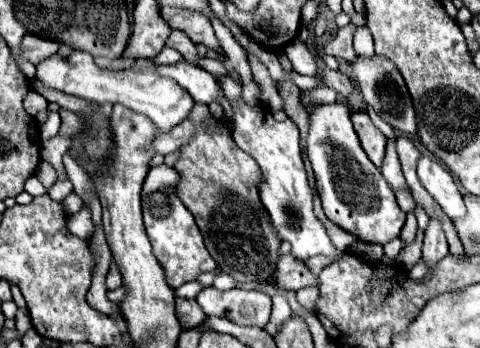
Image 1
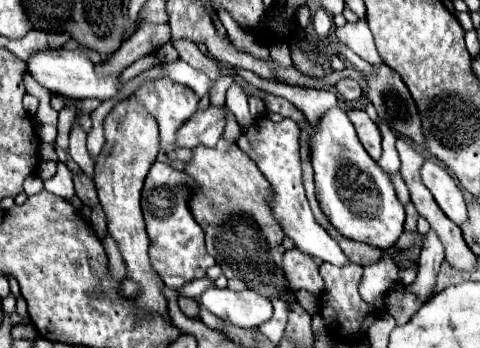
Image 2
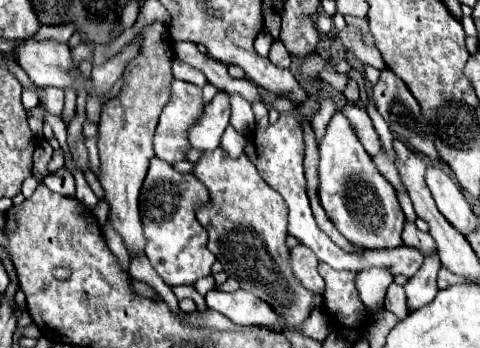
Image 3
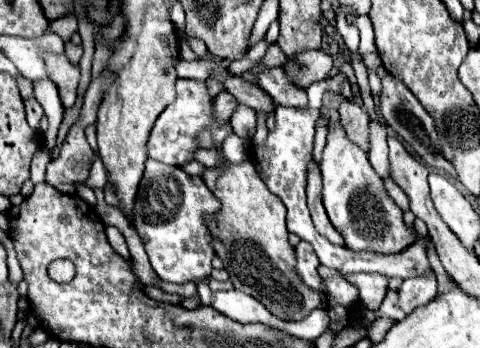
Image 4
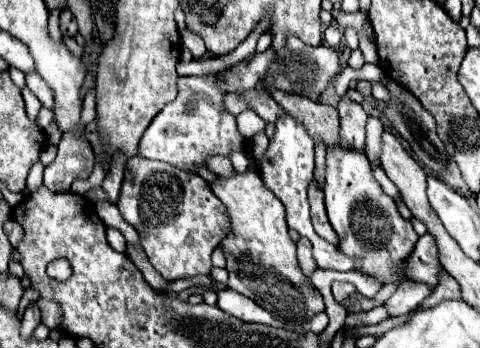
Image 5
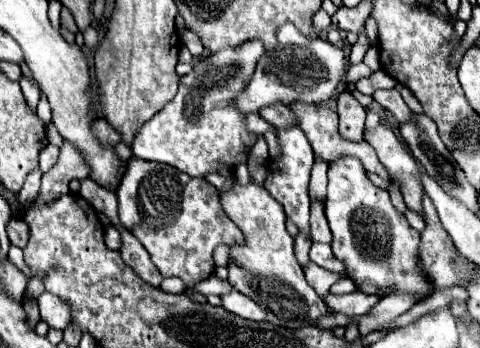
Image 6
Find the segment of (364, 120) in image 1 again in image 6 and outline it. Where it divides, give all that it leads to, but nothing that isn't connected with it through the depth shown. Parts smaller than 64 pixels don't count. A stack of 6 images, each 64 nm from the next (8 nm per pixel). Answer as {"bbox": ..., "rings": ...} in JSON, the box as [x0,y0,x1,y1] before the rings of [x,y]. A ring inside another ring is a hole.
{"bbox":[338,90,366,142],"rings":[[[342,90],[338,96],[338,116],[340,116],[340,136],[352,142],[364,140],[366,110],[352,98],[348,90]]]}

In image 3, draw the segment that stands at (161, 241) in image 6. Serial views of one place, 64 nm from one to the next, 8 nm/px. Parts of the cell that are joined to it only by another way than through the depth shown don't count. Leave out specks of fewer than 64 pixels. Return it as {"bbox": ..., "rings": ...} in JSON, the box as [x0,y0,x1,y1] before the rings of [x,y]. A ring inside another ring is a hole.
{"bbox":[140,158,216,286],"rings":[[[160,158],[150,162],[140,194],[140,216],[146,236],[146,256],[168,286],[194,284],[198,278],[208,276],[216,262],[214,254],[206,248],[208,232],[196,220],[196,208],[206,200],[206,186],[192,174],[180,174]]]}

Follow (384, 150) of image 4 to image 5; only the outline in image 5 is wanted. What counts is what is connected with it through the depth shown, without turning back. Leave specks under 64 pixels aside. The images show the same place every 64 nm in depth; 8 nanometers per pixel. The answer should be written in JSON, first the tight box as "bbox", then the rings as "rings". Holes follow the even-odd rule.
{"bbox":[366,116,384,168],"rings":[[[370,116],[366,124],[366,148],[368,148],[368,158],[376,160],[376,168],[380,166],[380,154],[382,154],[382,134],[384,134],[384,124],[380,118]]]}

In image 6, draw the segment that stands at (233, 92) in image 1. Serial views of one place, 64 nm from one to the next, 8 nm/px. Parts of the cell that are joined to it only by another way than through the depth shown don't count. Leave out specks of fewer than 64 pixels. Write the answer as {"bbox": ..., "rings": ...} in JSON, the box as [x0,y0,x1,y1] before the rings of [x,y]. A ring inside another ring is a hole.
{"bbox":[244,112,272,134],"rings":[[[256,112],[246,114],[246,116],[244,116],[244,124],[246,124],[246,128],[248,128],[252,134],[264,134],[266,130],[272,128],[272,126],[270,126],[266,120],[262,120]]]}

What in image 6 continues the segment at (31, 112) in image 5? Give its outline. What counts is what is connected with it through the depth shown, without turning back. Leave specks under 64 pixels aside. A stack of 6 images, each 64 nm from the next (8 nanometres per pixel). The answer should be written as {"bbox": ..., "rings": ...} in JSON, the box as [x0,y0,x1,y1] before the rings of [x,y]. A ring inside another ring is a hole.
{"bbox":[20,80,40,108],"rings":[[[20,80],[20,86],[22,86],[22,94],[24,94],[28,106],[30,106],[30,108],[36,108],[36,106],[38,106],[38,100],[40,100],[38,88],[36,88],[34,84],[30,84],[28,80]]]}

